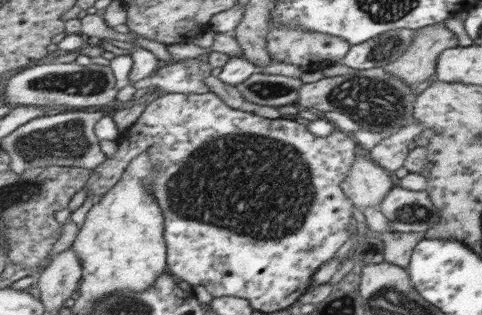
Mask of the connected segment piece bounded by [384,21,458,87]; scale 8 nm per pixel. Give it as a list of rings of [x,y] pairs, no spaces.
[[[445,22],[419,29],[404,54],[384,70],[402,82],[416,87],[420,82],[430,80],[435,74],[440,53],[444,49],[458,47],[458,37],[448,29]]]

